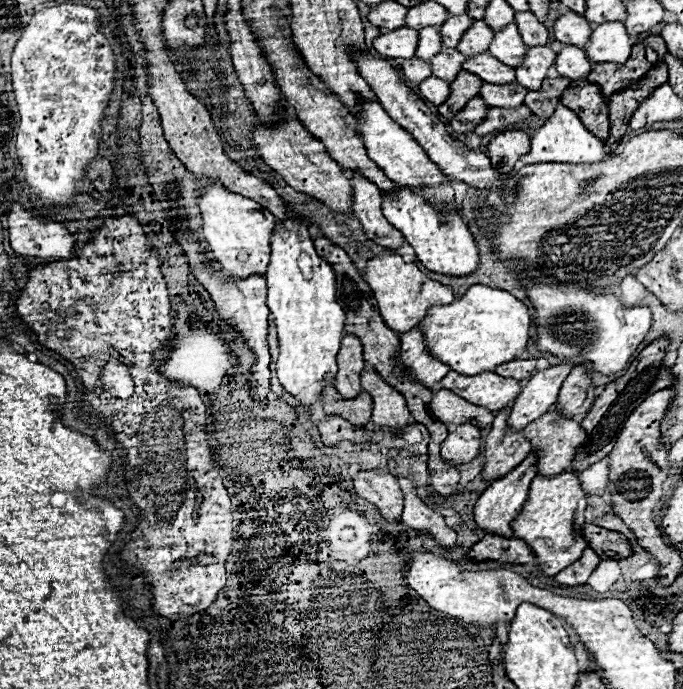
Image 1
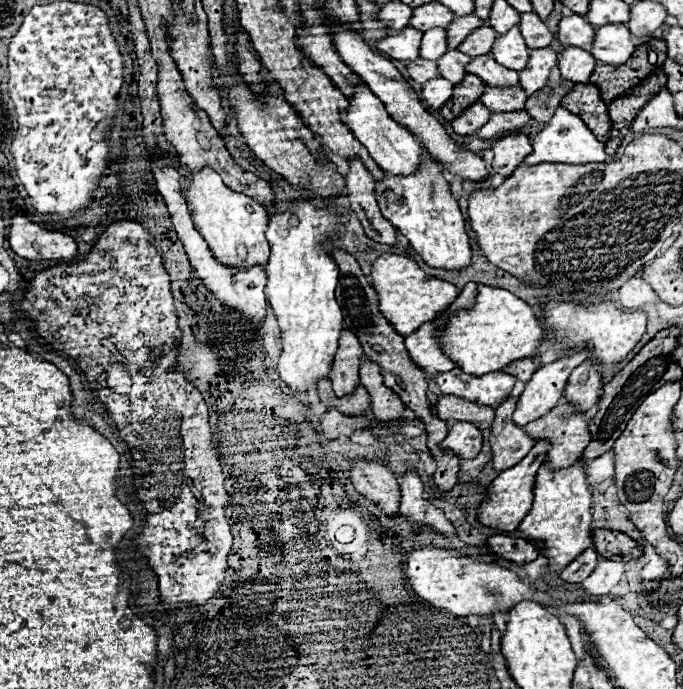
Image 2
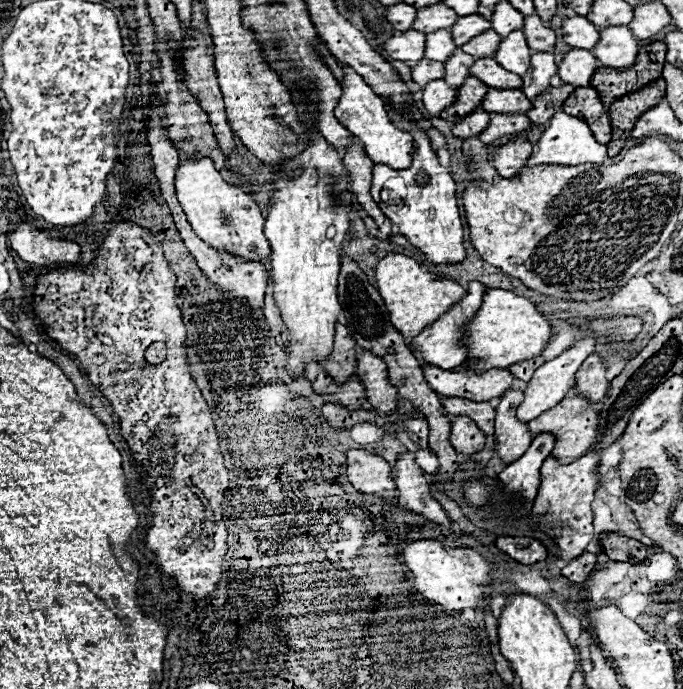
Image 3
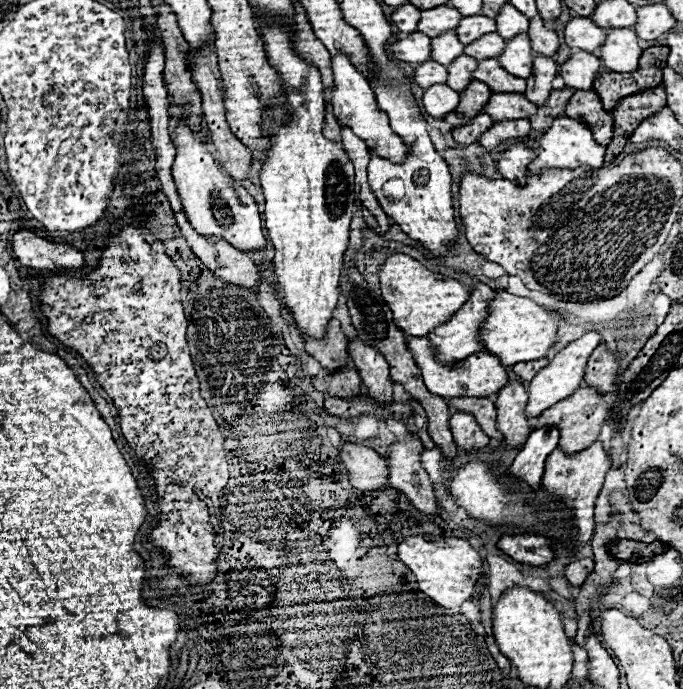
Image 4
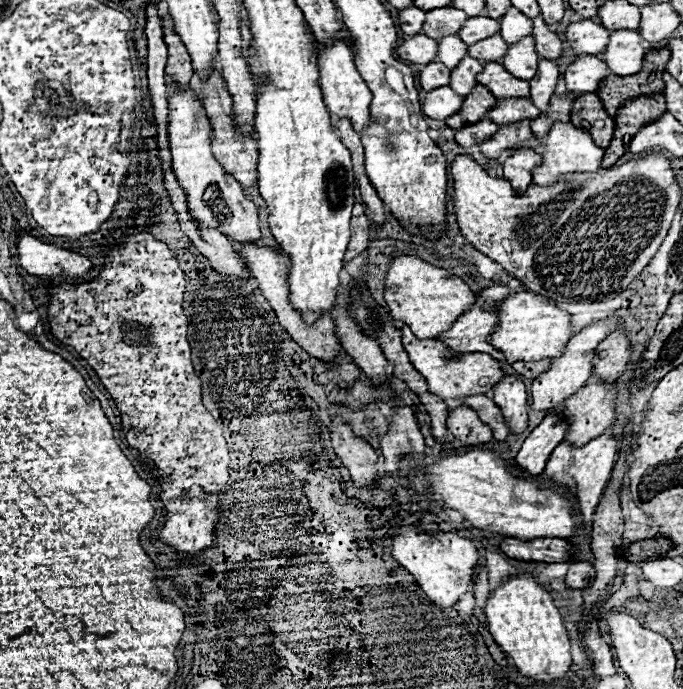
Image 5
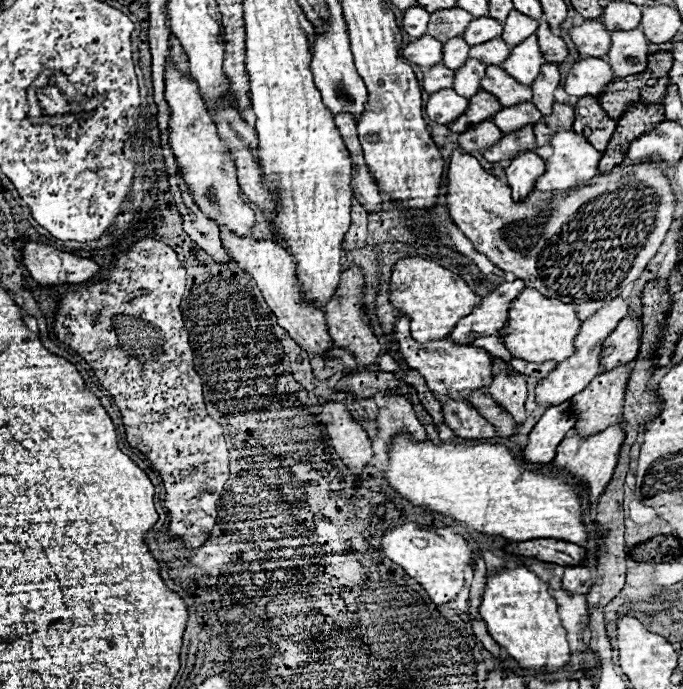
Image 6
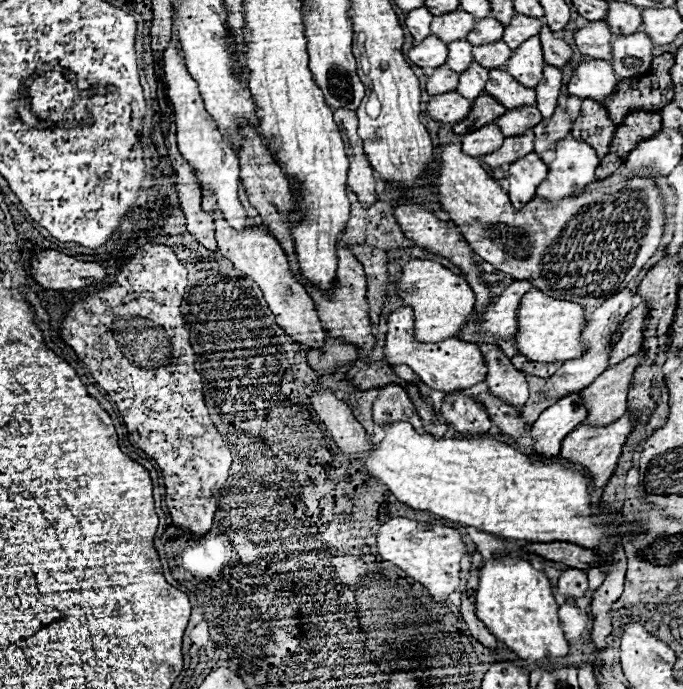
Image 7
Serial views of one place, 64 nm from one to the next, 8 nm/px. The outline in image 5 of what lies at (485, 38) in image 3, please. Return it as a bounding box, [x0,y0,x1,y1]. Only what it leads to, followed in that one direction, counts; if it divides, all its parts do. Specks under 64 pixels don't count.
[468,34,508,62]

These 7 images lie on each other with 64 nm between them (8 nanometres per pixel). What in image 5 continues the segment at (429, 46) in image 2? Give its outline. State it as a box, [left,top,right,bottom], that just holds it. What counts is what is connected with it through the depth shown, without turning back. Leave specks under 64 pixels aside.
[436,36,468,68]

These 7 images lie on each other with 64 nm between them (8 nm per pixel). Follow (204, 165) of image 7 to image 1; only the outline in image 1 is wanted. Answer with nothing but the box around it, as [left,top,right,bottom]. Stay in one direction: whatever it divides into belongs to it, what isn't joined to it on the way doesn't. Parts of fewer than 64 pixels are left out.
[200,180,276,278]

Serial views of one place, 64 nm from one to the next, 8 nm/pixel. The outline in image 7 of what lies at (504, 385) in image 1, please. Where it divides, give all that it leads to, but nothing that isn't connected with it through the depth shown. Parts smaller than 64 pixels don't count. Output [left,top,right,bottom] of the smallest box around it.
[384,308,488,392]

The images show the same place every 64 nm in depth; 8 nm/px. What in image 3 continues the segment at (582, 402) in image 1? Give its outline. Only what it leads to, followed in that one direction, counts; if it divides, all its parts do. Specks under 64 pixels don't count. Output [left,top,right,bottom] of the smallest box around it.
[574,352,608,402]

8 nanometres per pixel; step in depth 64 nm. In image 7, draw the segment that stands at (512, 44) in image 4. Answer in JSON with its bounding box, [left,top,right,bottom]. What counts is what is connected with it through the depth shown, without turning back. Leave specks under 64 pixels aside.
[506,36,544,88]

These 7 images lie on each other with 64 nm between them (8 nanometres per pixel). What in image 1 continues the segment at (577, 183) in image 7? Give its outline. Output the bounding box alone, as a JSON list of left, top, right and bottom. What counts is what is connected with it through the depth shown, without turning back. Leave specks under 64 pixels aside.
[514,104,606,168]

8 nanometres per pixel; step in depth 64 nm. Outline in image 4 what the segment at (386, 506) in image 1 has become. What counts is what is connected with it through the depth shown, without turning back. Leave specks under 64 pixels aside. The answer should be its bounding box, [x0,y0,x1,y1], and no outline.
[340,442,388,490]

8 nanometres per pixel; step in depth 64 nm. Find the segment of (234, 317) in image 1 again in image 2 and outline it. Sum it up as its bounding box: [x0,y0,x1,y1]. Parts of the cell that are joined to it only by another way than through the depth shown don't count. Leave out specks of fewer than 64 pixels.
[152,154,266,328]

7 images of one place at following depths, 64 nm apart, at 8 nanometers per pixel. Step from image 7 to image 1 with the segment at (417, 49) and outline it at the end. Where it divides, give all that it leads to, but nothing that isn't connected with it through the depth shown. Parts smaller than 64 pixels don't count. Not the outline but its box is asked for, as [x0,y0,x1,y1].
[374,28,418,58]

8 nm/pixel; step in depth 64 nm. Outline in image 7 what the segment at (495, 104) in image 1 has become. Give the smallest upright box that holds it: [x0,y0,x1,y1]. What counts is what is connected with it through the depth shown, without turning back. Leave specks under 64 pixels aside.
[496,106,542,136]

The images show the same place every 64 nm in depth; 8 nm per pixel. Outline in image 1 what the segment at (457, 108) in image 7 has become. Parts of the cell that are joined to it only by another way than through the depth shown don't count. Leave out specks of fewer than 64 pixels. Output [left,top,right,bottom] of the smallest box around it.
[418,76,450,106]

